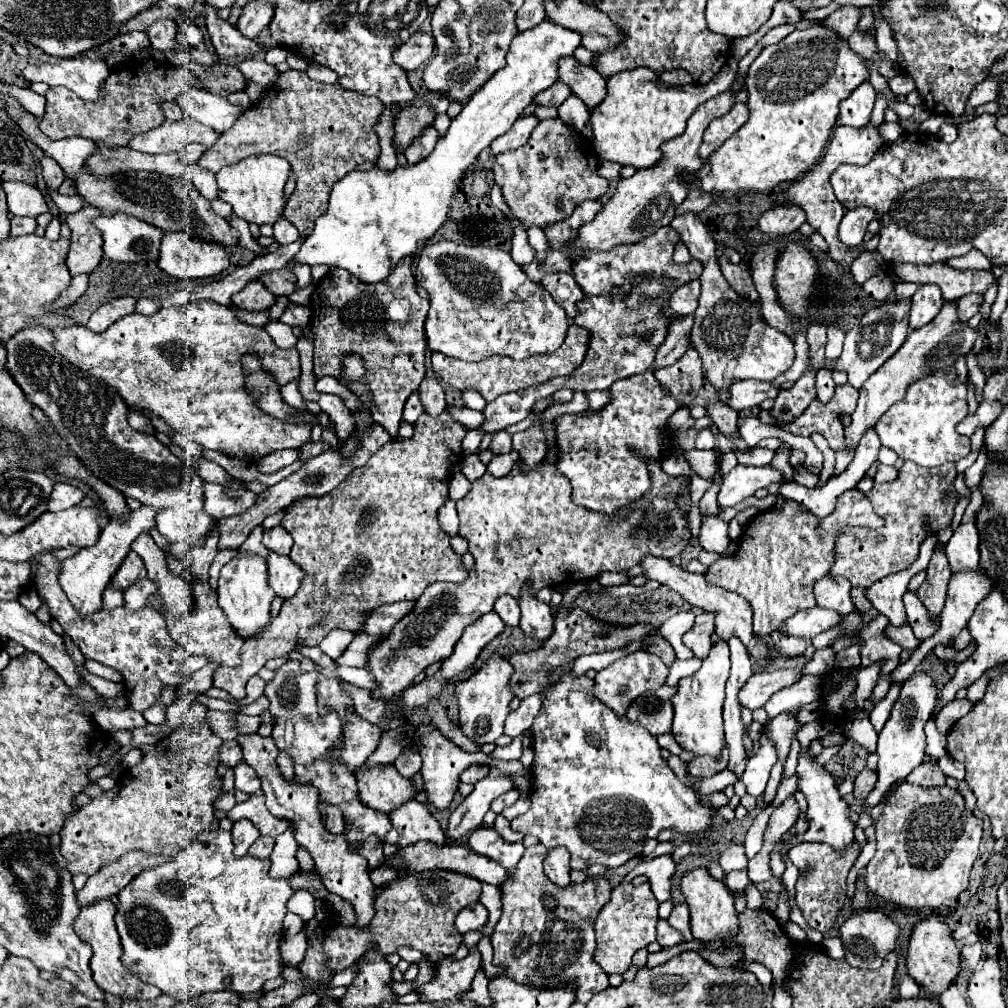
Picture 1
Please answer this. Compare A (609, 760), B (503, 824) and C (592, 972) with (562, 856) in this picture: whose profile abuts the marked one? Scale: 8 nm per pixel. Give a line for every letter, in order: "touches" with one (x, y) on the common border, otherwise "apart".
A: touches (567, 850)
B: apart
C: touches (547, 875)

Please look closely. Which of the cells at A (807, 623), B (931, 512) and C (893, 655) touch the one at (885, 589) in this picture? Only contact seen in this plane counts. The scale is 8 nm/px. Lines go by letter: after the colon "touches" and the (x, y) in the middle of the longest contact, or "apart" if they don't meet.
A: apart
B: touches (904, 568)
C: touches (886, 616)

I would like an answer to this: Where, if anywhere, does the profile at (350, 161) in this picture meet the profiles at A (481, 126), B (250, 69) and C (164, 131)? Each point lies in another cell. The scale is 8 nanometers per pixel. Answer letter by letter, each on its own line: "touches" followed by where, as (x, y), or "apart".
A: touches (328, 202)
B: touches (275, 81)
C: touches (215, 142)

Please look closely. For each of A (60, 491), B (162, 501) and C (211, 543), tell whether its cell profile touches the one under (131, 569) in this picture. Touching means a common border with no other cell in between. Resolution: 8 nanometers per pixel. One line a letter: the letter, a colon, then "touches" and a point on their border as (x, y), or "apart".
A: apart
B: apart
C: apart

